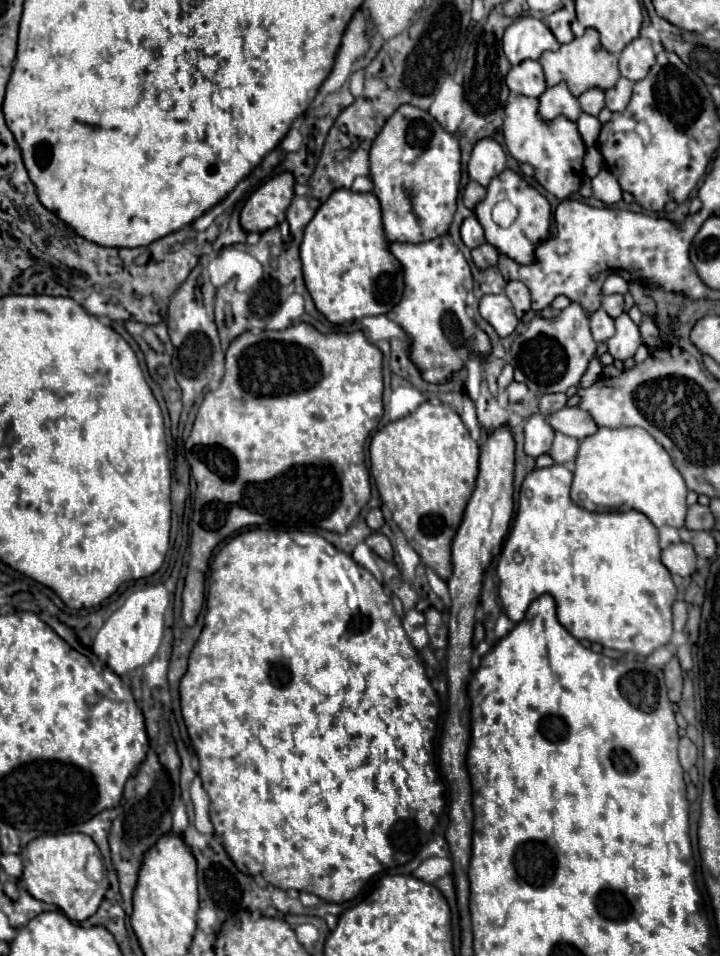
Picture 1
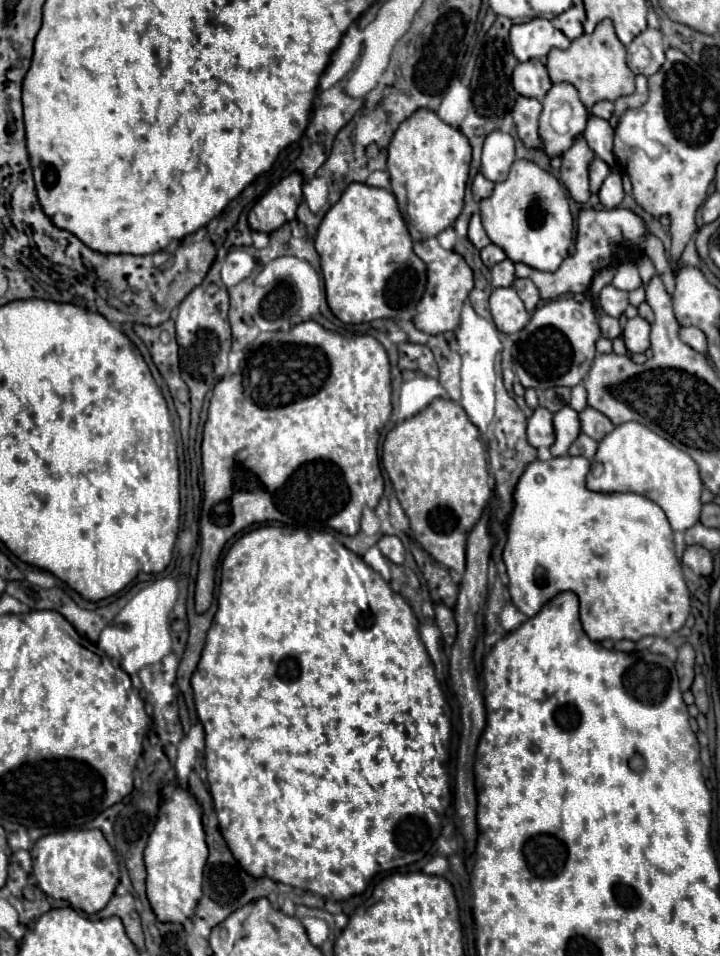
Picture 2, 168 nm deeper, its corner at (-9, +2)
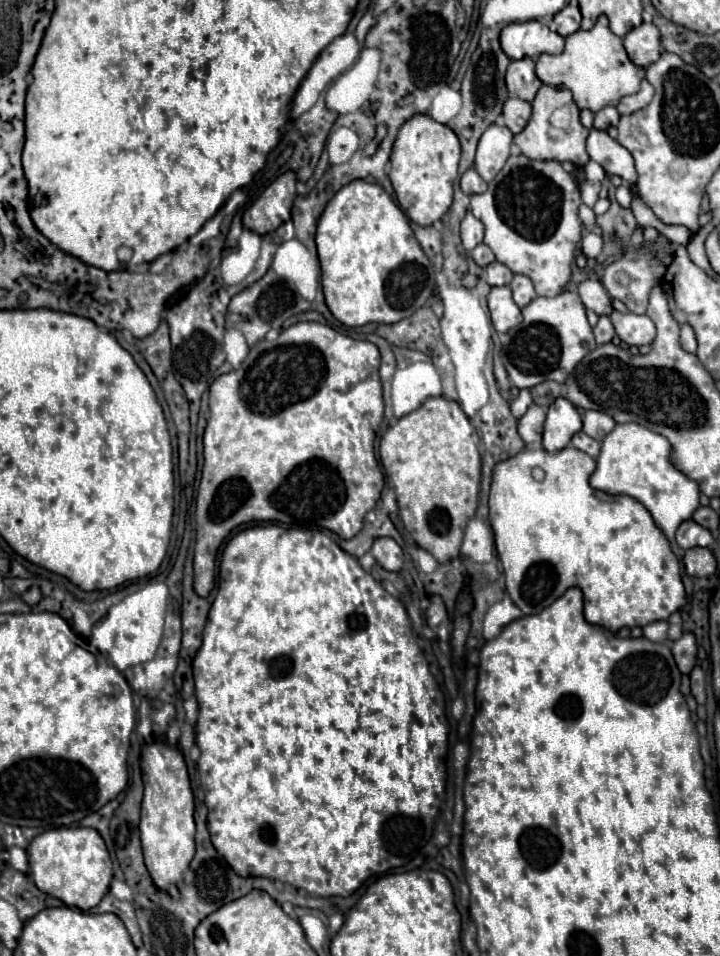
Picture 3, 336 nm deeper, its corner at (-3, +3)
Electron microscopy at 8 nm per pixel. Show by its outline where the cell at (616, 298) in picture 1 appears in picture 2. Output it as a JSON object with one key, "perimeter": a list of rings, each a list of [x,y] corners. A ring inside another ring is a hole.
{"perimeter":[[[614,286],[602,288],[602,292],[600,292],[600,308],[608,316],[616,316],[618,318],[628,308],[628,292],[618,290]]]}

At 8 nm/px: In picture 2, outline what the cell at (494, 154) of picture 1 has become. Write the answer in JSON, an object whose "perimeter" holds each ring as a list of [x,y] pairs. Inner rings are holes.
{"perimeter":[[[500,130],[488,134],[482,150],[482,168],[480,168],[482,176],[486,176],[492,182],[502,182],[508,176],[508,170],[514,160],[516,160],[514,138]]]}

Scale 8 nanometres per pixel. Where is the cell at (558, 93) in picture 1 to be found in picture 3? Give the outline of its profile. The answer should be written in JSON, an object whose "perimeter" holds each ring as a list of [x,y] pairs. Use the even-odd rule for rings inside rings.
{"perimeter":[[[542,85],[532,101],[532,115],[528,125],[514,135],[514,143],[520,147],[522,155],[530,159],[552,159],[552,161],[572,161],[576,165],[586,165],[590,161],[586,153],[586,137],[590,129],[580,123],[580,109],[576,107],[572,93],[566,89],[556,89],[550,85]]]}

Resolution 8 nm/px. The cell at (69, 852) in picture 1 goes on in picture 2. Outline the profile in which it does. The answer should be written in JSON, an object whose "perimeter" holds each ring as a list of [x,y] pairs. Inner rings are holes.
{"perimeter":[[[97,829],[65,830],[42,836],[30,850],[34,878],[40,890],[52,898],[70,902],[72,908],[86,914],[100,912],[118,884],[118,864],[104,834]],[[100,864],[106,864],[100,868]]]}

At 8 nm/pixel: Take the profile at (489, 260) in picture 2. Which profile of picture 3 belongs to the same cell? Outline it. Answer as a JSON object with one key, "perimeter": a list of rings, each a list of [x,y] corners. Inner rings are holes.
{"perimeter":[[[480,243],[480,245],[472,251],[472,259],[474,259],[480,267],[486,267],[486,265],[490,265],[492,261],[496,261],[492,249],[490,249],[488,245],[484,245],[484,243]]]}

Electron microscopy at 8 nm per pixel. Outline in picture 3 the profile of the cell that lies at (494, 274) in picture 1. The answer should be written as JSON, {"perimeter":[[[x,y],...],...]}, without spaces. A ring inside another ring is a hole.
{"perimeter":[[[494,261],[494,263],[490,263],[486,267],[486,277],[488,277],[488,283],[490,285],[508,285],[512,281],[514,273],[506,265]]]}

